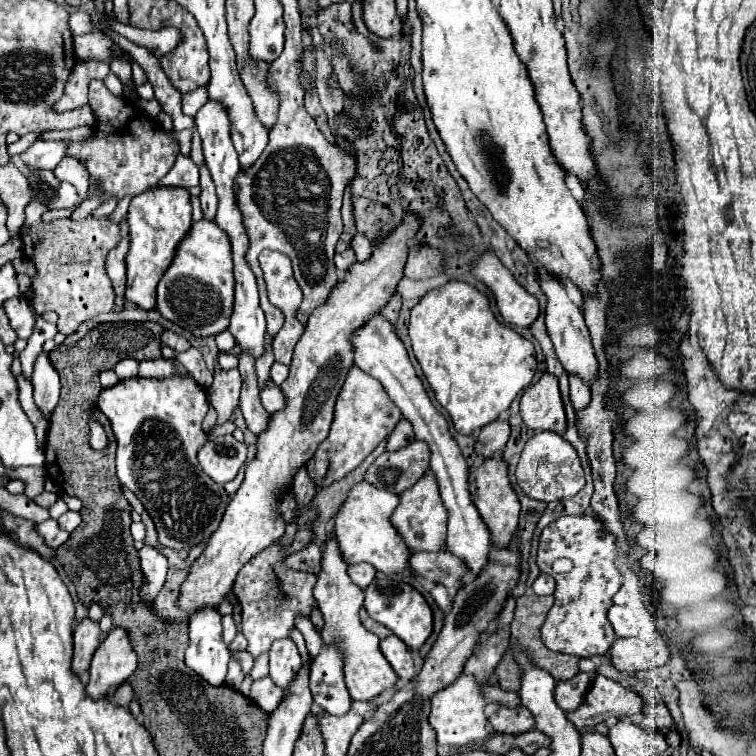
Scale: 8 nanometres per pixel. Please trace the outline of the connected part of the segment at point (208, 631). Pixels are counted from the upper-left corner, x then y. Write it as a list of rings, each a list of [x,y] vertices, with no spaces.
[[[200,608],[190,616],[190,646],[186,666],[208,684],[220,686],[230,662],[228,646],[222,640],[222,614],[218,608]]]

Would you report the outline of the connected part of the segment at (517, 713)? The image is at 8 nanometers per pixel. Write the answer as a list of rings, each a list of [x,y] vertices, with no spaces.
[[[520,706],[520,708],[498,708],[490,718],[488,724],[498,734],[524,734],[534,728],[532,714]]]

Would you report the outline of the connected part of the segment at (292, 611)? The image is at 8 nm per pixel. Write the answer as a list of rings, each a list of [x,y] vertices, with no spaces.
[[[304,508],[298,516],[298,532],[296,538],[292,542],[290,548],[280,548],[278,544],[272,544],[270,548],[262,550],[260,554],[256,554],[240,572],[234,584],[234,592],[238,596],[238,602],[242,604],[242,634],[248,640],[248,652],[256,658],[262,652],[270,650],[270,644],[278,638],[288,638],[290,630],[294,628],[294,618],[296,614],[310,614],[310,608],[314,604],[314,596],[312,596],[312,588],[316,584],[316,576],[314,574],[306,574],[306,572],[294,572],[284,568],[284,556],[290,552],[296,552],[300,548],[304,548],[310,538],[312,532],[306,528],[306,524],[314,518],[314,512]]]

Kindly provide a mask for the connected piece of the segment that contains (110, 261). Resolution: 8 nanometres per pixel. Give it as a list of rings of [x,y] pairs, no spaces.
[[[127,217],[120,224],[121,237],[120,244],[112,248],[106,256],[106,274],[112,280],[112,288],[116,296],[124,296],[124,284],[126,284],[126,268],[124,268],[124,256],[129,248],[129,230]]]

